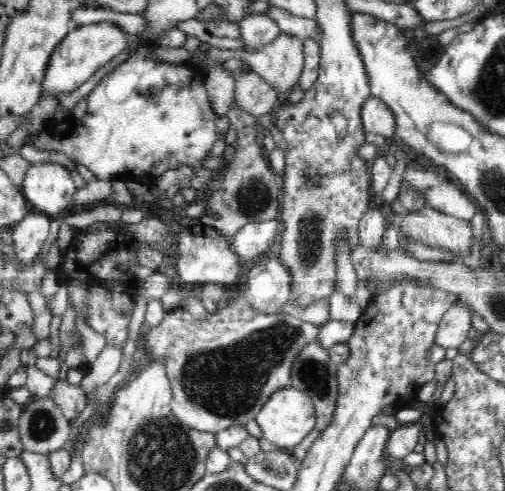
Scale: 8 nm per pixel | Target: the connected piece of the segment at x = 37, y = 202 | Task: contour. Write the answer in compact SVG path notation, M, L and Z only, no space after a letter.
M33 163L20 186L30 208L39 213L60 215L76 193L72 173L58 163Z

